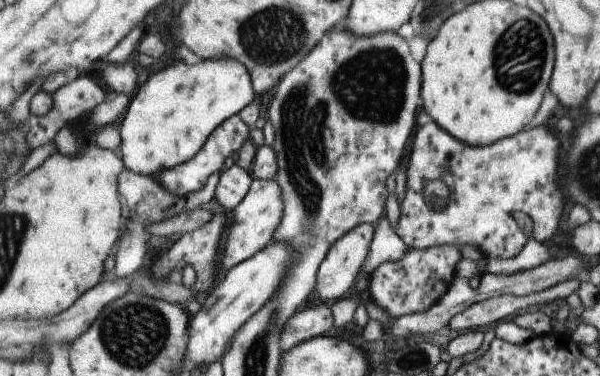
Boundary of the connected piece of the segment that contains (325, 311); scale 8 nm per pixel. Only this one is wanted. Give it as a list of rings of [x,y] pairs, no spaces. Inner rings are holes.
[[[314,301],[297,312],[287,324],[287,330],[283,332],[283,353],[293,350],[301,342],[308,342],[331,332],[335,324],[332,306],[327,306],[323,301]]]

